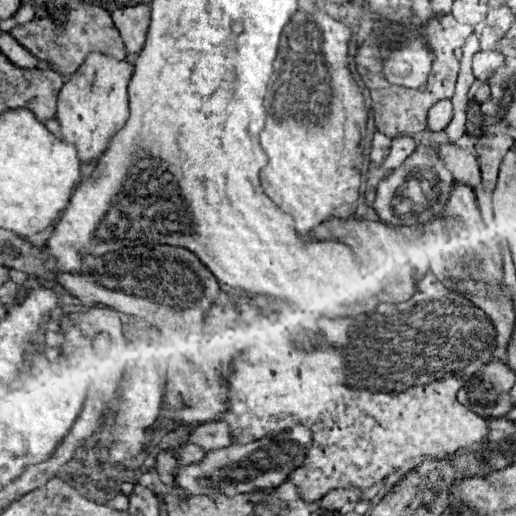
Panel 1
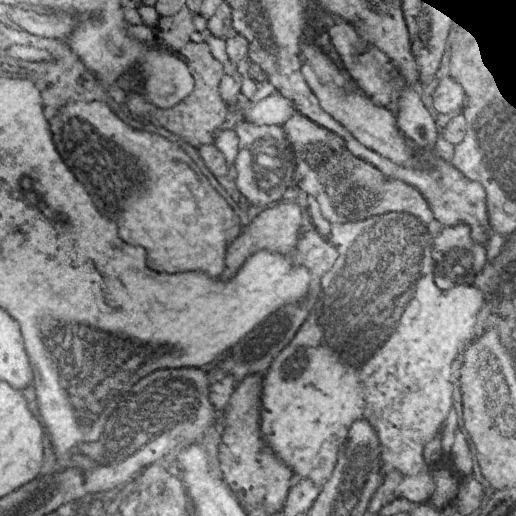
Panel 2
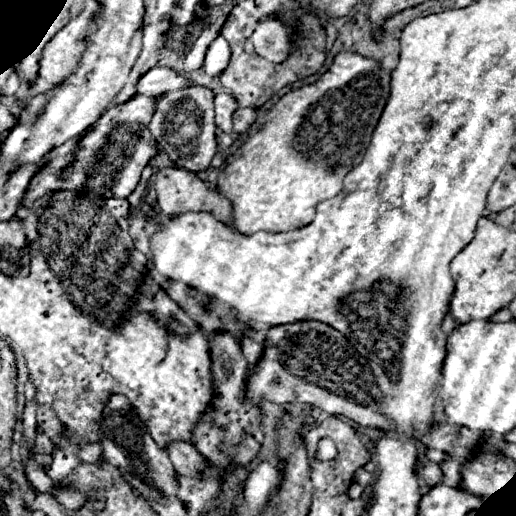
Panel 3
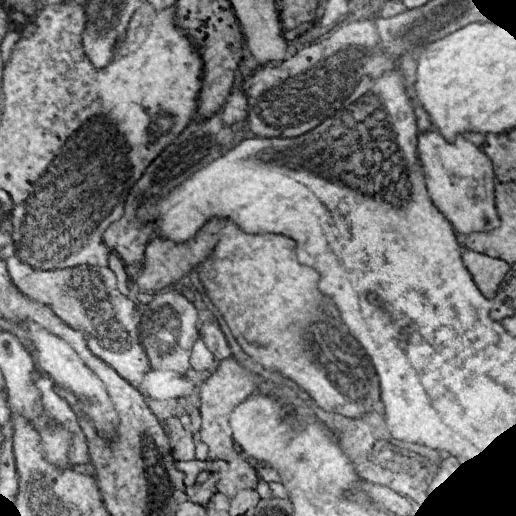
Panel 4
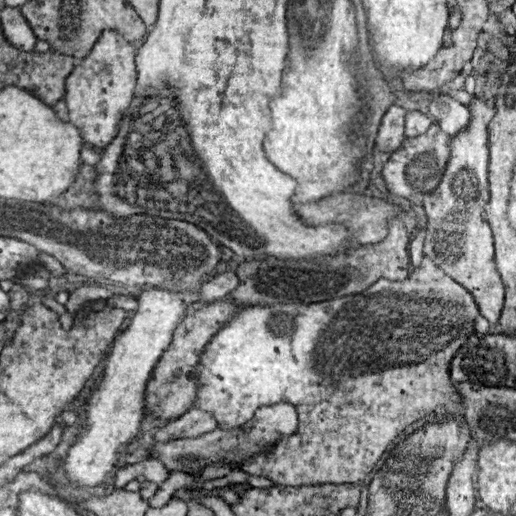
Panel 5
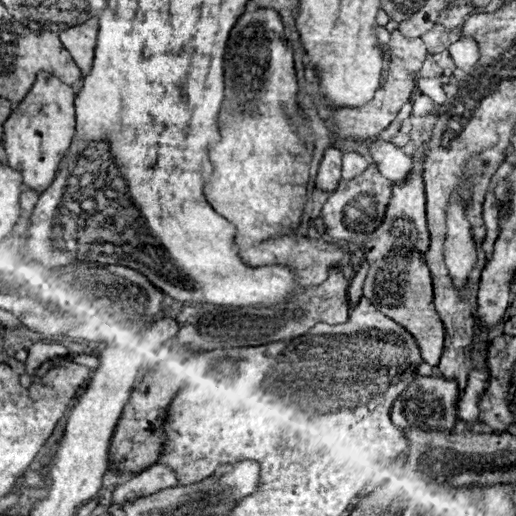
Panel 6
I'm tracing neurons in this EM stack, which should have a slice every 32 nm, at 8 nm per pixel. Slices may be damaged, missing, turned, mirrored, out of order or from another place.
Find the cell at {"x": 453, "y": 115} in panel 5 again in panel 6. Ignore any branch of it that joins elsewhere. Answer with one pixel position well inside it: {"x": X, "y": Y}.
{"x": 393, "y": 163}

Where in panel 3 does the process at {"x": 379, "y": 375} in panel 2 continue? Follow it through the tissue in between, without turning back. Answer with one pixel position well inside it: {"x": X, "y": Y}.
{"x": 92, "y": 321}

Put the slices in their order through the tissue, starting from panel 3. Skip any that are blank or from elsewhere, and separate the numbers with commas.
3, 1, 2, 4, 6, 5

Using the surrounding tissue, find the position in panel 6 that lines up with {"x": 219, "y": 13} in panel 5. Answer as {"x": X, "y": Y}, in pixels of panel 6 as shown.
{"x": 156, "y": 58}

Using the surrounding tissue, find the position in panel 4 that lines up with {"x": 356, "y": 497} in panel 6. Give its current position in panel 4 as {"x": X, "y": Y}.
{"x": 3, "y": 103}

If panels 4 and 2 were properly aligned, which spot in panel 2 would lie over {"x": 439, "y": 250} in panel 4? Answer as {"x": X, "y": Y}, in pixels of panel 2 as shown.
{"x": 1, "y": 273}

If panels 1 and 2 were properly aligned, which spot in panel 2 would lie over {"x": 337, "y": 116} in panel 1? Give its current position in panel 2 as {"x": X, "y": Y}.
{"x": 159, "y": 168}

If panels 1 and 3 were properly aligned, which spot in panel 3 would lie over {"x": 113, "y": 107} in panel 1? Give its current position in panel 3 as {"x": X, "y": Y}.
{"x": 469, "y": 264}

